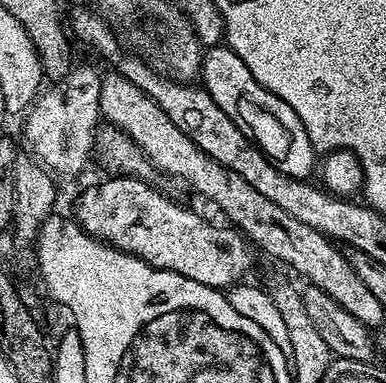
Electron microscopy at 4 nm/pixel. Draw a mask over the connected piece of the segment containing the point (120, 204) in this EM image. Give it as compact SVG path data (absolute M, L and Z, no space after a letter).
M109 176L104 180L106 182L98 186L87 187L77 198L75 221L92 238L104 240L115 249L133 254L155 268L179 272L179 276L187 276L187 280L199 280L199 284L207 284L219 291L238 285L244 279L241 277L252 268L254 251L236 229L228 225L216 226L200 218L195 211L172 202L163 191L156 190L152 181L132 176Z

